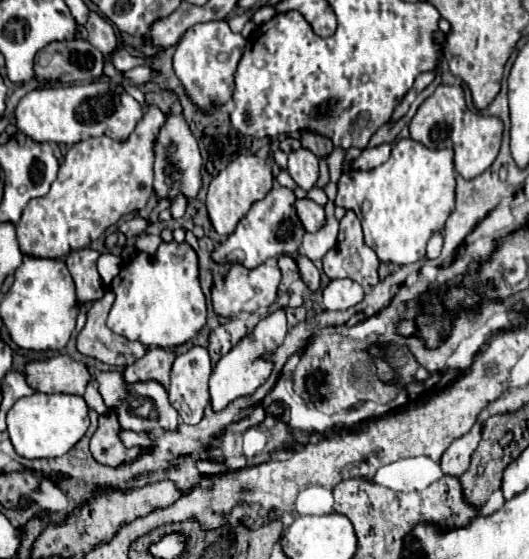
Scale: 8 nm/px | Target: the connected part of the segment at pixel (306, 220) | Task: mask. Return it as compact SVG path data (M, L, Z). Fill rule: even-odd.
M296 199L294 203L296 207L296 213L302 221L302 227L310 233L318 231L324 223L326 223L326 217L324 217L324 207L314 203L312 199Z

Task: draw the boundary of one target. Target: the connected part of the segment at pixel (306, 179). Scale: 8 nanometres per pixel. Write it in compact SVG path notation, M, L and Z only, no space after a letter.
M304 147L292 151L288 155L288 173L304 191L308 191L318 181L318 157Z

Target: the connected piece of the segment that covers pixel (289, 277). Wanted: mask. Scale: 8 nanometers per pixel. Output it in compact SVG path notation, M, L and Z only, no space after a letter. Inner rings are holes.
M282 255L282 257L278 259L278 267L280 267L280 271L282 271L280 289L282 289L282 291L288 291L288 287L290 287L290 285L292 285L296 279L300 279L298 265L296 265L296 261L294 261L292 257L288 257L288 255Z

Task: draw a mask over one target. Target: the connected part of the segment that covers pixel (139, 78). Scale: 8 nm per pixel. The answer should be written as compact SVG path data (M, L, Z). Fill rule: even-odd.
M140 65L140 67L134 67L132 71L128 71L126 75L132 77L136 83L144 83L144 81L152 79L152 69L146 67L146 65Z

